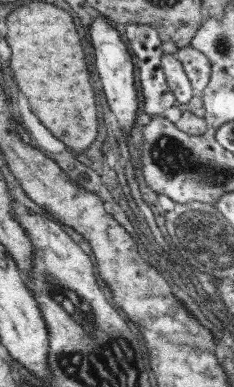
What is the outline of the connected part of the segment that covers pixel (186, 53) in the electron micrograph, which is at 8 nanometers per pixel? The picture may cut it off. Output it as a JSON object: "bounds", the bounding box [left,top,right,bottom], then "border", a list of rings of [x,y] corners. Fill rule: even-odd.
{"bounds":[174,46,212,91],"border":[[[192,46],[179,48],[174,56],[183,65],[192,87],[203,91],[209,83],[212,70],[209,59]]]}

